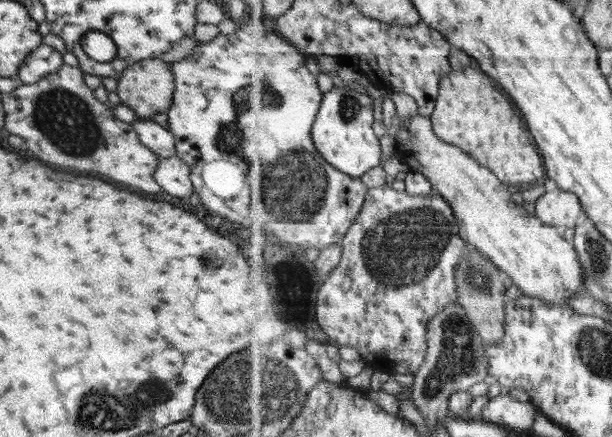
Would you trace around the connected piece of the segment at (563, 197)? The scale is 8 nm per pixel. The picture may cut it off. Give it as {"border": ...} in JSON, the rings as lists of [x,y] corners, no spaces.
{"border":[[[561,189],[545,192],[535,203],[535,215],[547,225],[562,230],[575,228],[583,212],[579,196]]]}

